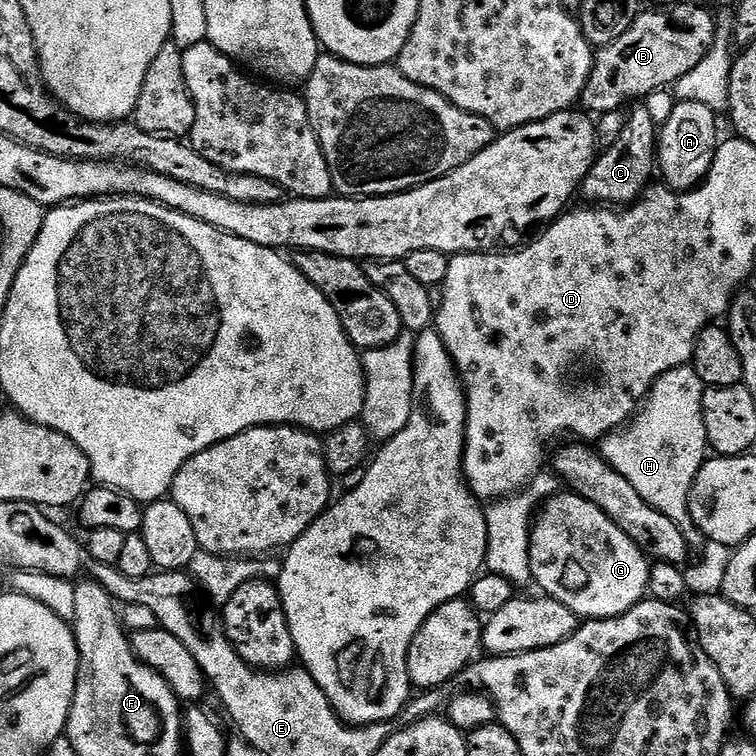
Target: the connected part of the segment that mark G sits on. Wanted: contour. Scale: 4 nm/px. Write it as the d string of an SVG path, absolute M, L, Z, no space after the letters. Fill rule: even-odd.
M555 495L543 505L539 516L540 521L535 521L530 532L530 539L539 547L538 556L532 563L532 579L545 597L552 597L579 618L588 620L609 620L611 616L621 616L645 599L649 591L650 571L650 560L644 557L647 556L645 549L626 535L594 502L588 500L587 495Z

